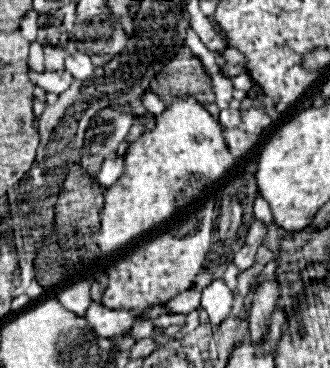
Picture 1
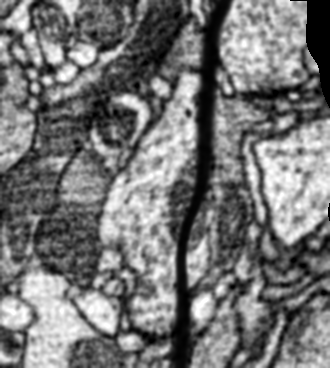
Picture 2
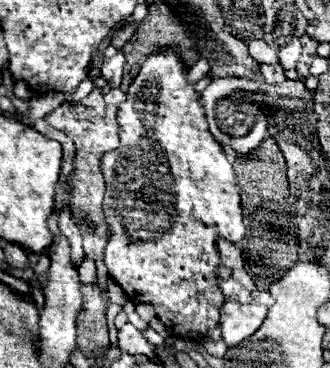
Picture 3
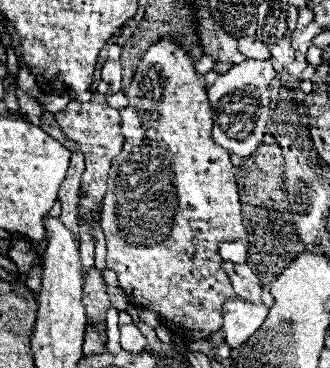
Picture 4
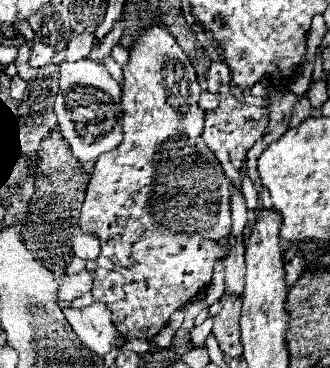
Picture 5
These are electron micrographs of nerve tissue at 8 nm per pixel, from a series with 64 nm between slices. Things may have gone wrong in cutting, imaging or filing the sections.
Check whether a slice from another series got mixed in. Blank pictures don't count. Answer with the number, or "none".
none

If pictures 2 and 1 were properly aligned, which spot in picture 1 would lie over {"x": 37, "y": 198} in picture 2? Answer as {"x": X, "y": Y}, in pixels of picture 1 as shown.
{"x": 36, "y": 219}

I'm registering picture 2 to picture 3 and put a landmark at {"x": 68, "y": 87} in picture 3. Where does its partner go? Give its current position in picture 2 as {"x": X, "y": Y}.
{"x": 236, "y": 83}

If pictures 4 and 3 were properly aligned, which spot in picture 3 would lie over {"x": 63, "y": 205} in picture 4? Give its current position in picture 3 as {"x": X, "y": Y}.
{"x": 63, "y": 207}

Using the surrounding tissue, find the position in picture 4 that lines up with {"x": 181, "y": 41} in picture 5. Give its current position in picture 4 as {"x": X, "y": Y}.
{"x": 147, "y": 40}

